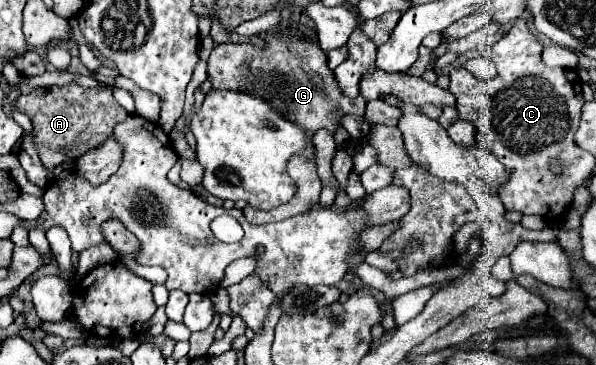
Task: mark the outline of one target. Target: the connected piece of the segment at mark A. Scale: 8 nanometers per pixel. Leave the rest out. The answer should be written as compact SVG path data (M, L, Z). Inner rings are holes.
M70 83L64 87L44 87L32 91L30 95L20 95L16 99L16 109L32 119L36 147L43 166L50 173L58 165L62 165L66 157L62 153L62 147L68 147L68 155L76 159L84 151L98 147L100 141L110 137L114 127L128 117L128 111L114 101L110 89L86 89L78 83Z

